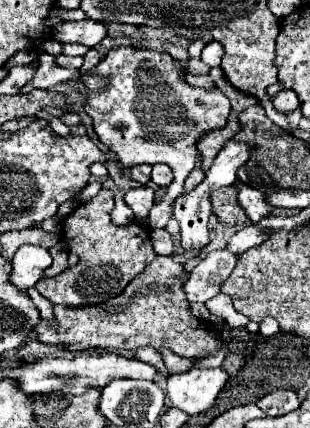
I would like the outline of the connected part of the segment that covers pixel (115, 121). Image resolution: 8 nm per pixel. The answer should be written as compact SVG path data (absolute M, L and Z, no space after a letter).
M120 46L90 70L90 74L110 76L110 86L104 92L88 90L80 78L70 84L88 94L86 112L94 120L94 130L102 144L118 154L122 166L136 164L168 164L174 180L160 204L150 210L150 226L164 228L170 220L170 204L182 192L186 176L196 164L196 142L208 128L224 128L230 114L230 100L218 90L202 90L182 82L170 54Z

